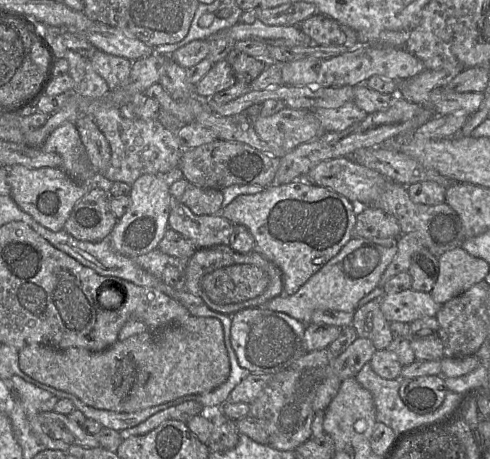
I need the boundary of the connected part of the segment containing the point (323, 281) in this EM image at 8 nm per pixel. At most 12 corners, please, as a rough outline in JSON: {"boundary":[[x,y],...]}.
{"boundary":[[351,238],[299,290],[261,307],[305,325],[352,312],[379,286],[398,239]]}

